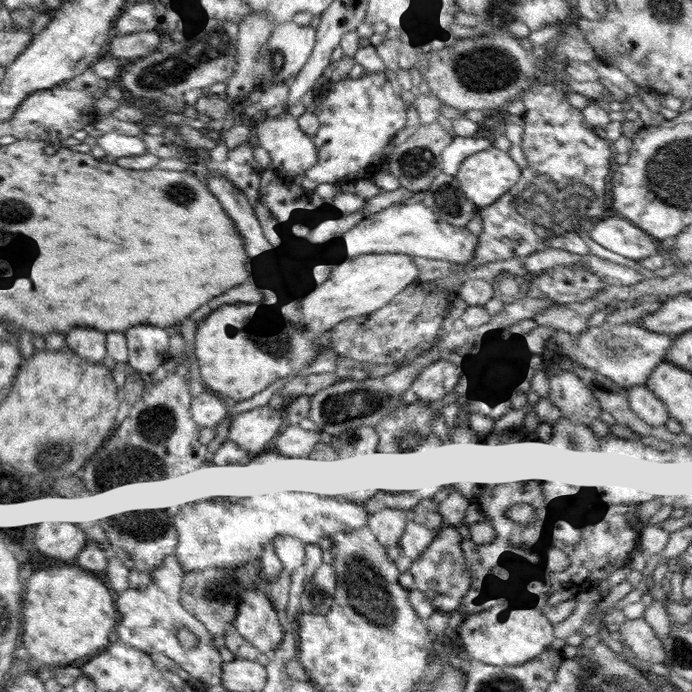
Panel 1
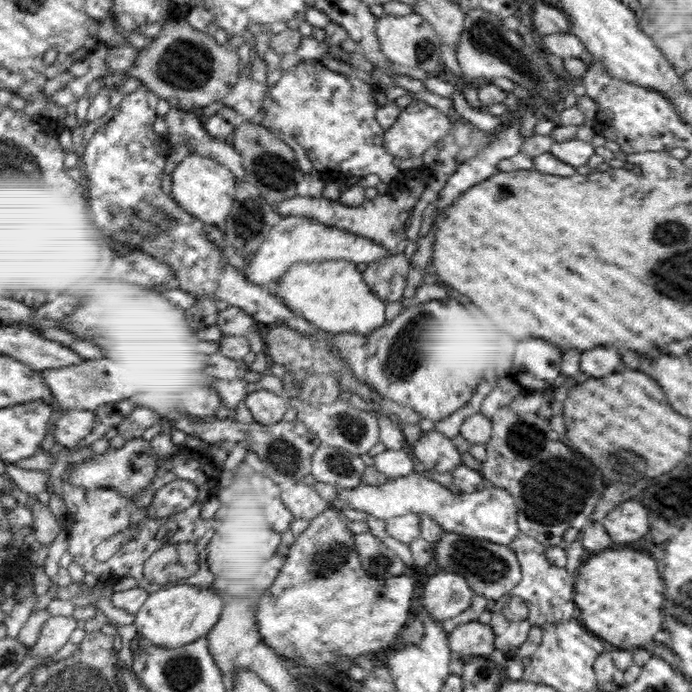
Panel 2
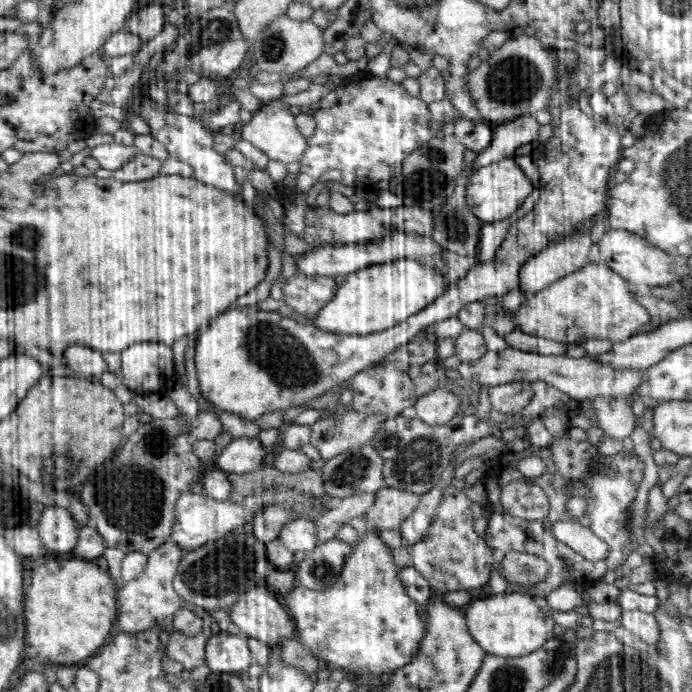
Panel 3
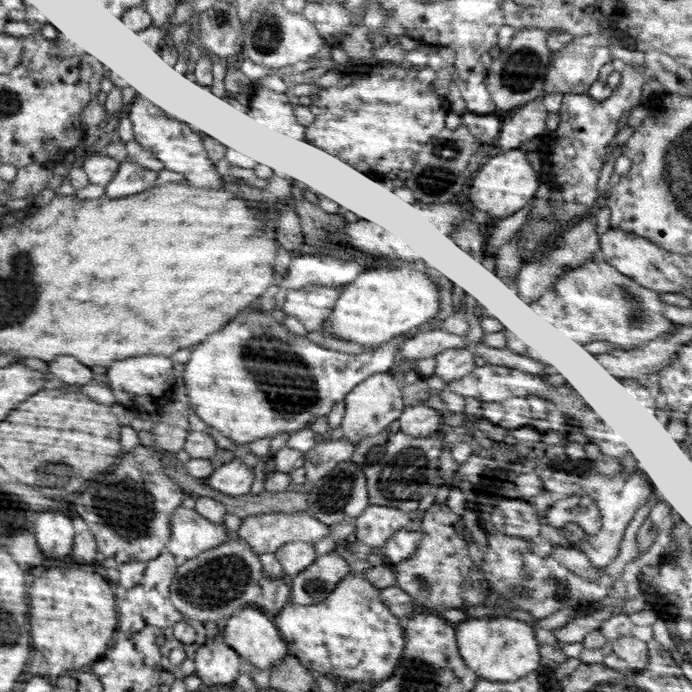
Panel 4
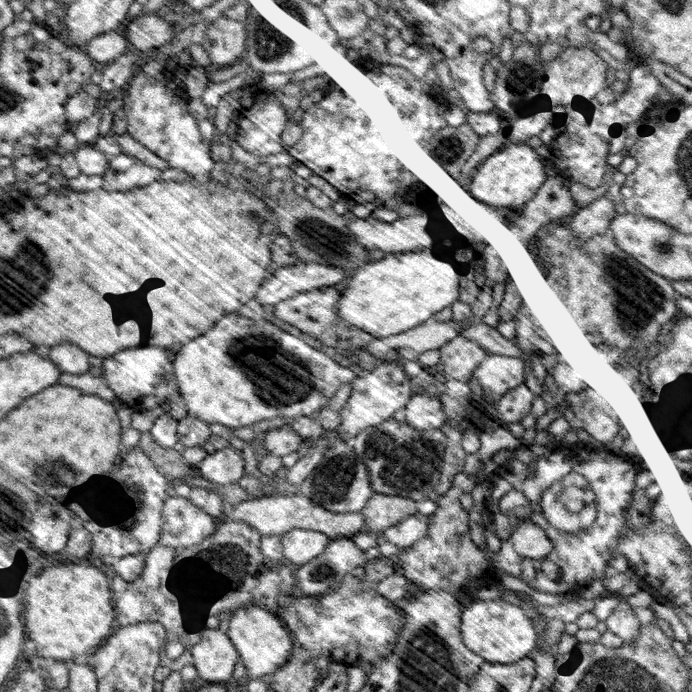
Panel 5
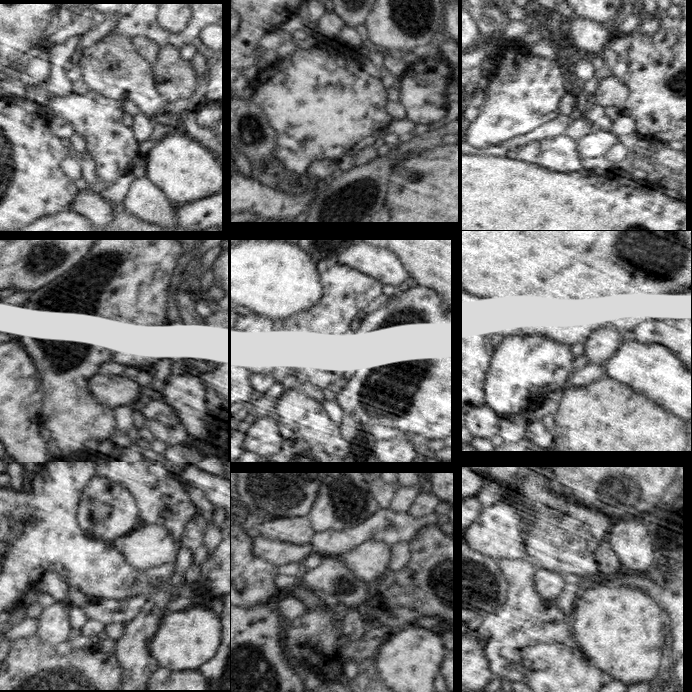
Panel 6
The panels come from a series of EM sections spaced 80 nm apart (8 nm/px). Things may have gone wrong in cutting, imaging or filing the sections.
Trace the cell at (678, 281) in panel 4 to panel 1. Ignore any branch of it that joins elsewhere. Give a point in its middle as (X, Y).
(620, 236)

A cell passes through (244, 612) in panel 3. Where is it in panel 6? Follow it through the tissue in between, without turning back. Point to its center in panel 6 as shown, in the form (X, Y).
(405, 663)

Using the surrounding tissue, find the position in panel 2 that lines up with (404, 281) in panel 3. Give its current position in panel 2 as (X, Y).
(300, 278)

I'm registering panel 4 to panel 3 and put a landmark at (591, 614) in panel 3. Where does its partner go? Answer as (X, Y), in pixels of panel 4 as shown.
(584, 641)

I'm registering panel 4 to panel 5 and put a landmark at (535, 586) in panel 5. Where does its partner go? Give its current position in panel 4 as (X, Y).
(535, 604)

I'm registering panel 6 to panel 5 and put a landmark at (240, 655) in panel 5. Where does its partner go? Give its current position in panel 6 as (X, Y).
(435, 672)

